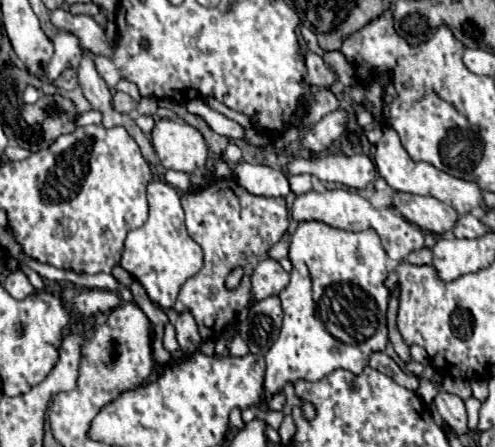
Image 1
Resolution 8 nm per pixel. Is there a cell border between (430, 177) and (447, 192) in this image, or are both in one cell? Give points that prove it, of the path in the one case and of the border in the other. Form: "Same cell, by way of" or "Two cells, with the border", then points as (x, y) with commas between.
Same cell, by way of (441, 184)

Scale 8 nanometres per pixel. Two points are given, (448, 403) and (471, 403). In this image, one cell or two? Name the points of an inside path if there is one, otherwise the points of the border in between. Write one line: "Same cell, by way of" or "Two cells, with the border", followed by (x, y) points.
Two cells, with the border (464, 401), (464, 407), (466, 408), (468, 414), (468, 425), (471, 433)

